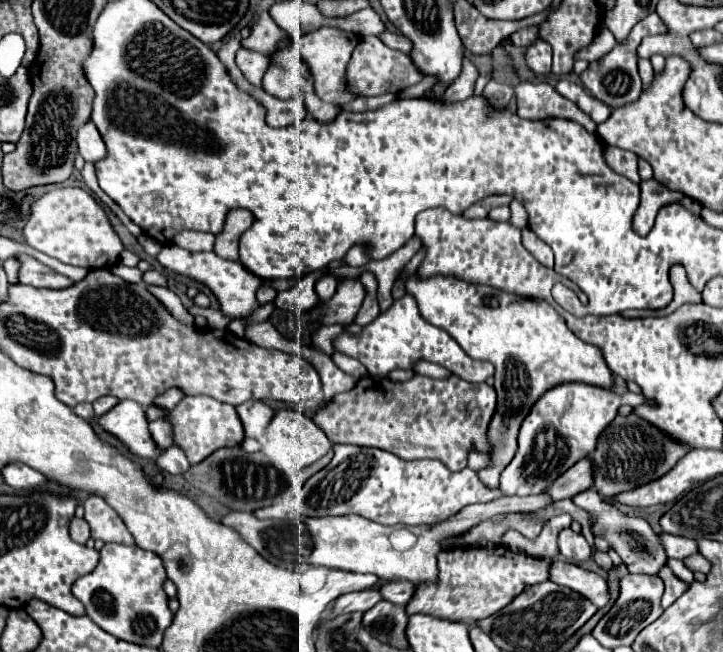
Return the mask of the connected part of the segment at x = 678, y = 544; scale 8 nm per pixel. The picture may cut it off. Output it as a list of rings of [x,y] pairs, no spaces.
[[[659,534],[659,540],[663,542],[663,548],[667,550],[667,556],[671,558],[679,558],[683,560],[689,554],[697,552],[697,544],[689,538],[679,538],[679,536],[671,536],[671,534]]]

